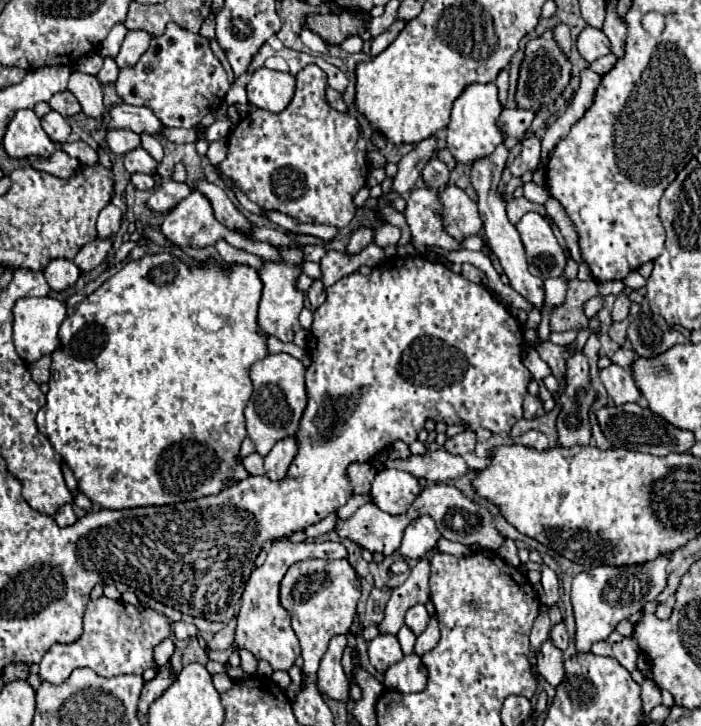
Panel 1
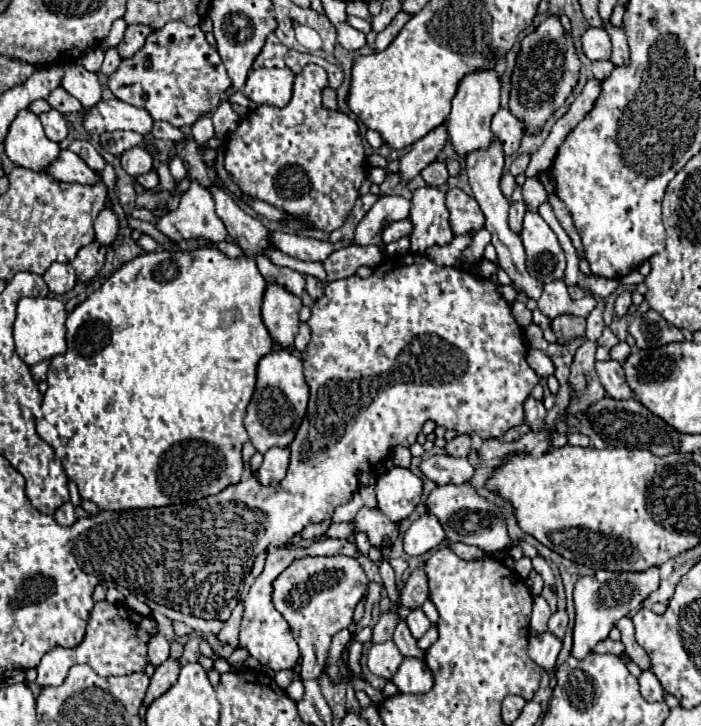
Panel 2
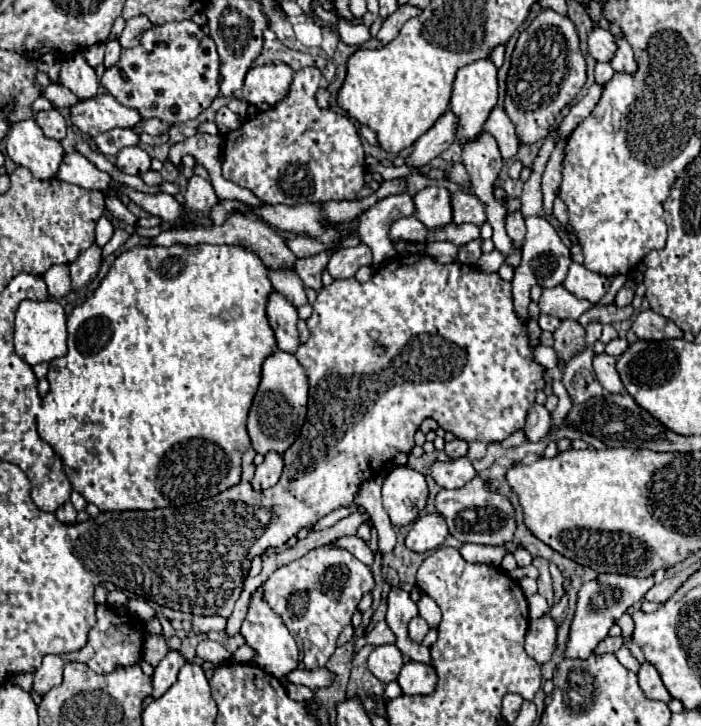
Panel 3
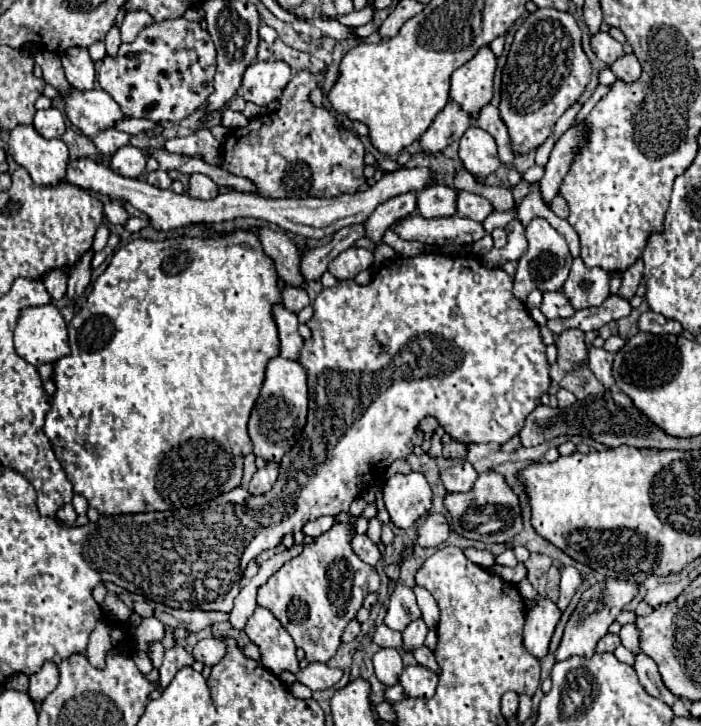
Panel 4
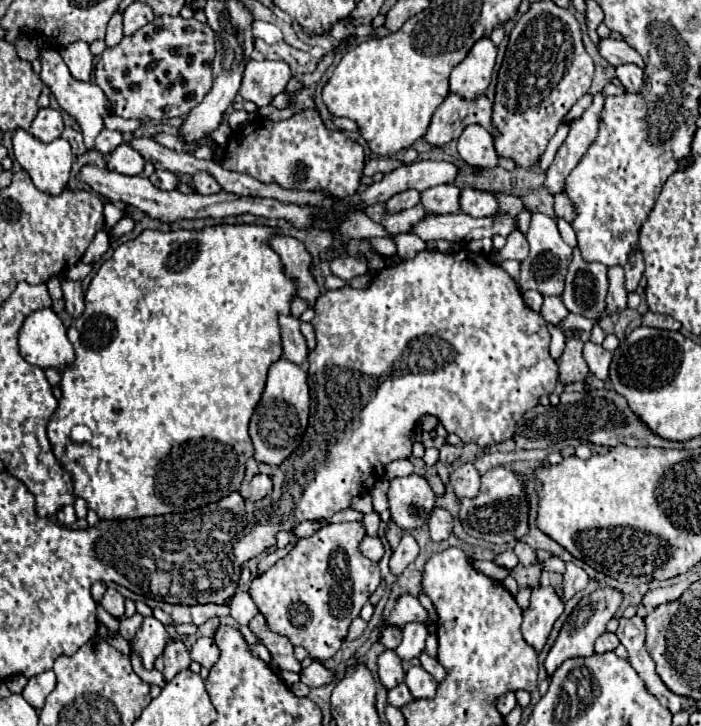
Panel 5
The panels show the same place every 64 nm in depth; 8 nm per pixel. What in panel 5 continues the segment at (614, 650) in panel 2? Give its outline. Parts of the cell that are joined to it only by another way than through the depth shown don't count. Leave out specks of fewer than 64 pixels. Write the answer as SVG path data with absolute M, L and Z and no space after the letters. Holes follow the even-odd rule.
M604 632L598 640L596 640L596 654L604 654L608 650L616 650L616 646L620 644L618 636L612 632Z

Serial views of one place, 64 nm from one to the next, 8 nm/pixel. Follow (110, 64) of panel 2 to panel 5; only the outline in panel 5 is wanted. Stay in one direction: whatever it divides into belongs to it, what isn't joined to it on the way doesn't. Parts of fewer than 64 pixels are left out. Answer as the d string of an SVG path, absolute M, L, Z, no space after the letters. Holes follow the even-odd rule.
M116 10L108 22L108 32L106 32L106 46L116 46L122 40L122 12Z

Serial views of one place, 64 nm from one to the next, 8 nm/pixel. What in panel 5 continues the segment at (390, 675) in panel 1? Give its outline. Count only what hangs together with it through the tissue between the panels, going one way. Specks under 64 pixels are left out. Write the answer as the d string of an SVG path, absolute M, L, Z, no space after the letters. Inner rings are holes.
M412 666L404 682L414 698L432 698L438 688L438 682L428 672L424 672L422 666Z

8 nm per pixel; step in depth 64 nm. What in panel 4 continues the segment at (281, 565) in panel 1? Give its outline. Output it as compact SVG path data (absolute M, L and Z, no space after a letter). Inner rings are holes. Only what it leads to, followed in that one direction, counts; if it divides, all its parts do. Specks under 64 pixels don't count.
M356 534L354 538L352 538L352 550L364 560L364 562L368 562L368 564L372 564L372 566L376 566L376 562L380 560L380 548L378 548L378 544L374 544L366 534ZM258 606L244 630L250 640L260 646L260 664L264 664L264 668L276 676L280 676L284 670L290 670L294 674L298 672L298 658L292 636L280 628L280 622L272 616L272 612Z

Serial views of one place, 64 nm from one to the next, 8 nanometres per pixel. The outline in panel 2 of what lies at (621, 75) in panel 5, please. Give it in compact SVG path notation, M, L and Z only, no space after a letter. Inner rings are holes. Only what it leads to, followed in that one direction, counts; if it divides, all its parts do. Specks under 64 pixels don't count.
M612 24L604 26L612 38L612 64L614 66L628 66L630 64L630 50L626 44L626 34L622 28L614 28Z

